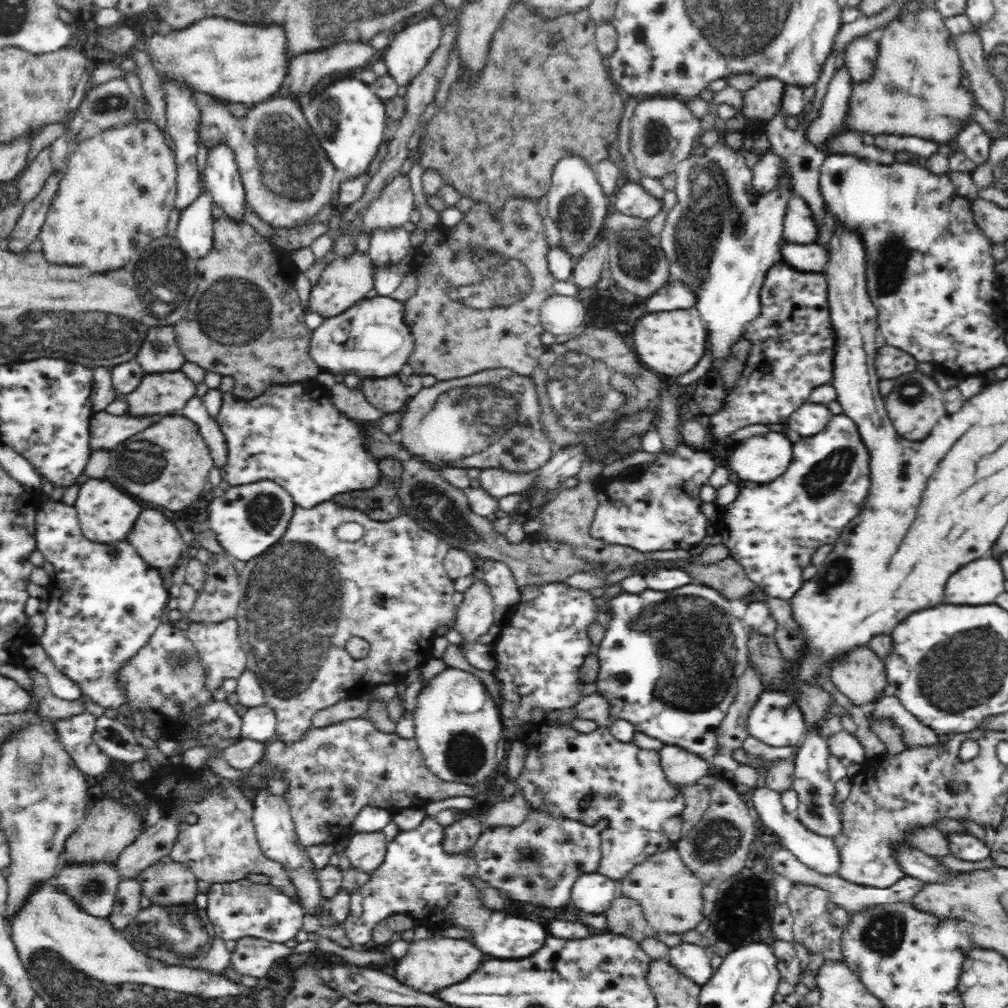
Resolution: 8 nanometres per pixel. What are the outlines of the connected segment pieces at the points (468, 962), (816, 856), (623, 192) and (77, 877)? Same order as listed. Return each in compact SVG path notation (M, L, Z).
M432 936L409 944L408 954L400 958L394 966L394 978L400 984L406 984L422 992L436 992L450 984L466 980L478 966L481 966L482 960L487 958L477 945L462 939Z
M755 787L752 797L754 808L758 811L760 822L771 828L781 841L782 846L788 849L802 864L810 869L826 876L839 876L838 868L841 867L839 862L839 848L835 846L833 838L822 836L808 830L795 816L784 810L781 804L781 794L769 789Z
M629 181L618 190L615 197L612 197L611 211L618 211L626 216L650 220L661 210L661 199L652 196L638 183Z
M65 860L64 865L51 878L53 884L61 888L62 892L70 895L78 907L92 916L108 918L113 909L118 885L122 880L114 862L102 863L70 863Z

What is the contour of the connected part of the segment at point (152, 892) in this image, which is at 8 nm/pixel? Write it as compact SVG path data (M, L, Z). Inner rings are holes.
M169 857L144 868L139 873L137 881L142 885L143 895L148 896L152 904L163 907L172 904L194 903L196 895L199 893L196 875L186 864L175 862Z

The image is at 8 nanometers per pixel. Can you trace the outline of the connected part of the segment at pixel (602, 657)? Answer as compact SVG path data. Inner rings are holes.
M692 582L670 592L622 592L610 598L608 612L605 613L610 616L610 621L595 654L599 670L594 683L596 693L608 699L610 717L615 721L620 718L628 720L636 731L643 732L650 738L658 738L662 743L675 744L703 759L716 754L716 730L724 720L728 707L734 702L738 678L750 664L747 645L750 628L731 611L730 600L708 586ZM652 658L658 658L658 662L668 660L670 664L650 664Z

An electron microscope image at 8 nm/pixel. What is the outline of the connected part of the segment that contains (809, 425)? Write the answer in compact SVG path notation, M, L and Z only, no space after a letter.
M806 403L790 415L787 426L802 437L814 436L827 425L832 415L826 405Z

